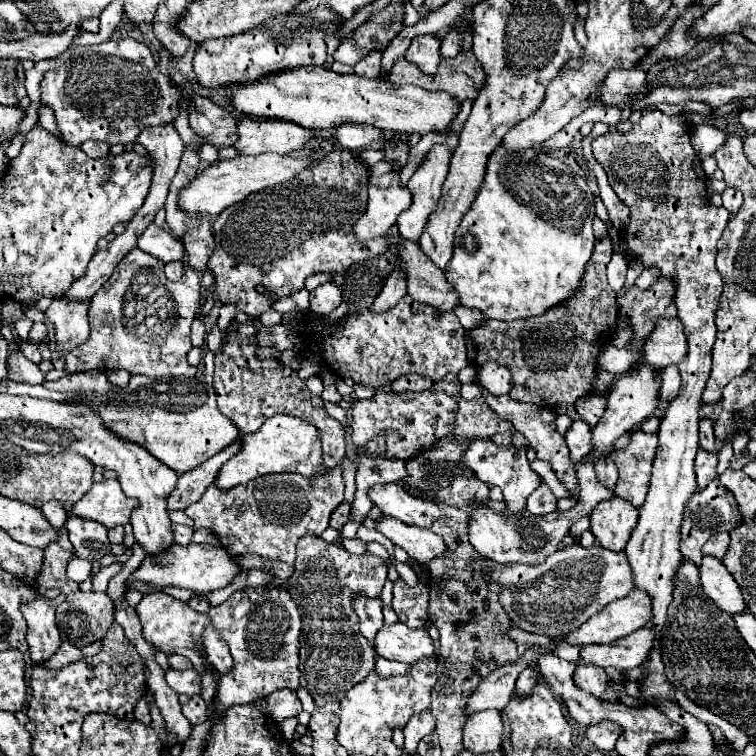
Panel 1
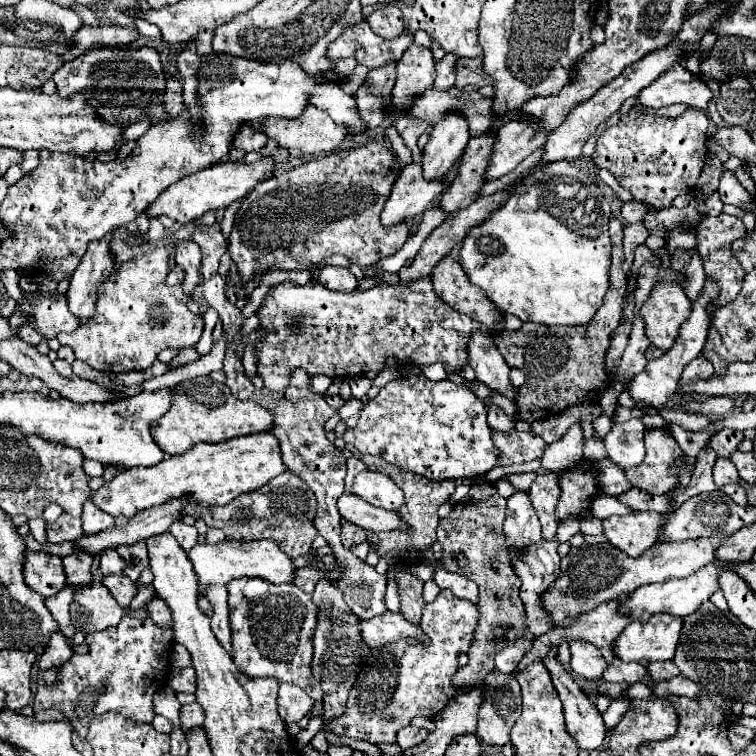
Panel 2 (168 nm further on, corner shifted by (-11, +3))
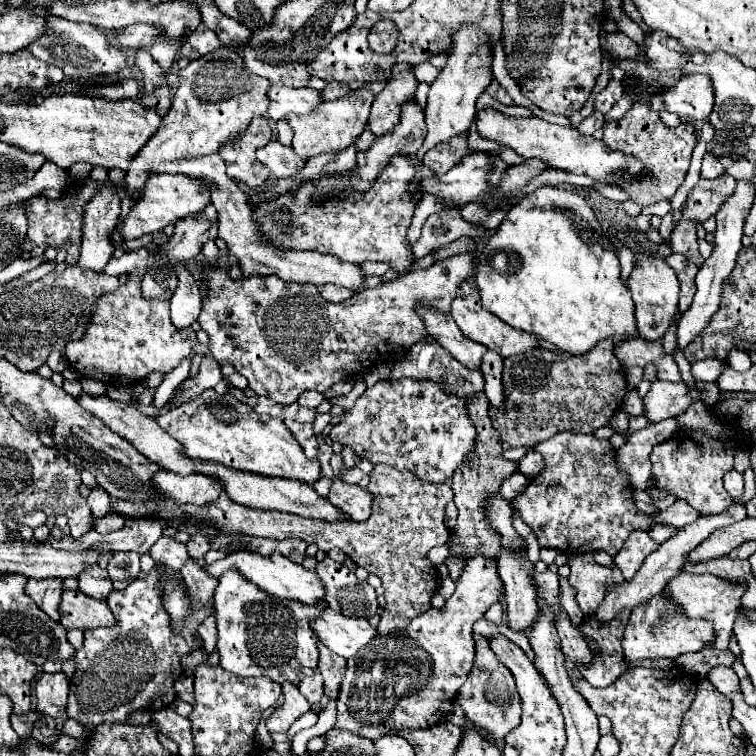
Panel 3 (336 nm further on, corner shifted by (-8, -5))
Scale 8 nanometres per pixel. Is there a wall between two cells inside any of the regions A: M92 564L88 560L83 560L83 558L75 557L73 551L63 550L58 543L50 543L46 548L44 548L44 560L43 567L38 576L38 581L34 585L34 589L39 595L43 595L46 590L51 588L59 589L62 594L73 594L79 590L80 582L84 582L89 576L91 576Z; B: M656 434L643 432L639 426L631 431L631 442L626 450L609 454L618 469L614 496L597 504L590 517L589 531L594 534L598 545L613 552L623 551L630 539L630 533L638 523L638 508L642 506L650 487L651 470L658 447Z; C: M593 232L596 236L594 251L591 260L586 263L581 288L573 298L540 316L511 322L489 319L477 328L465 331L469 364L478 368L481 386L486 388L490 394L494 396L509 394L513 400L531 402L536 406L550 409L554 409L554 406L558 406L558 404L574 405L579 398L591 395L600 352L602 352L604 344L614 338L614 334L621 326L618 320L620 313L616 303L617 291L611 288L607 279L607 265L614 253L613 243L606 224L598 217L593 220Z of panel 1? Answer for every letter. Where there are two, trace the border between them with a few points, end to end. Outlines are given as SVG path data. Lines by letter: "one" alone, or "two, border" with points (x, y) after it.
A: two, border (75, 557), (67, 564), (66, 574), (78, 584)
B: two, border (614, 495), (622, 497), (637, 509)
C: two, border (478, 368), (488, 360), (495, 360), (501, 363), (511, 373), (512, 384), (509, 393)

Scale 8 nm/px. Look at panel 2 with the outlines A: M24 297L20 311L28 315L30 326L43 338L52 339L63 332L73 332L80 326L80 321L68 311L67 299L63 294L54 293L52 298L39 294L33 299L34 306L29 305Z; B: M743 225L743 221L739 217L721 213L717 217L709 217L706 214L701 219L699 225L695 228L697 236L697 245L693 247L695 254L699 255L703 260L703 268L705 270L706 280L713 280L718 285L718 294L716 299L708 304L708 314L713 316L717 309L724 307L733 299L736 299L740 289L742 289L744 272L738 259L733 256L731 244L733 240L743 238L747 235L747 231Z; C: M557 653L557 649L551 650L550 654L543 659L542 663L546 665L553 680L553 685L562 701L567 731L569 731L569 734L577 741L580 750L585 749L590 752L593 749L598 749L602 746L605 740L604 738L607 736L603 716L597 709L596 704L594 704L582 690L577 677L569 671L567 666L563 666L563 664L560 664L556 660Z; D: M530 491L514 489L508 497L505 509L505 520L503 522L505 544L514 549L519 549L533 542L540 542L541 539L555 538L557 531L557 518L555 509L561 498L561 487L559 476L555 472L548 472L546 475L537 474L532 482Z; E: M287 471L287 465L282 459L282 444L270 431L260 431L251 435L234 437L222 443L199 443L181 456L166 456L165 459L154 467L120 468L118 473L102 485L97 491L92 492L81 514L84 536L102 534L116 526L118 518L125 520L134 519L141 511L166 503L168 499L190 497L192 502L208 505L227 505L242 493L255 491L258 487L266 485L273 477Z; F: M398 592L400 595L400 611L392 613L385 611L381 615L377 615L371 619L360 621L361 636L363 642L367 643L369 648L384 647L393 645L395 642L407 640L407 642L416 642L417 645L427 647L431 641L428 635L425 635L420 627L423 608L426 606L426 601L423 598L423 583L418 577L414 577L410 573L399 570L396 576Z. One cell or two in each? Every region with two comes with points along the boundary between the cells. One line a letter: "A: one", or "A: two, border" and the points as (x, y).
A: one
B: one
C: one
D: two, border (530, 491), (530, 500), (538, 516), (542, 538)
E: two, border (91, 498), (97, 506), (116, 519)
F: two, border (398, 613), (409, 620), (419, 625)

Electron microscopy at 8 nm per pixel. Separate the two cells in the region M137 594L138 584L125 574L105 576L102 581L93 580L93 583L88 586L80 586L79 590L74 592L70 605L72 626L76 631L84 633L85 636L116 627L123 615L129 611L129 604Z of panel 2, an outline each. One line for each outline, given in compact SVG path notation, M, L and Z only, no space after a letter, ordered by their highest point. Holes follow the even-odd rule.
M125 574L105 576L102 583L107 587L107 590L111 591L113 597L115 597L115 602L124 611L129 611L129 604L133 601L133 597L138 594L138 584Z
M102 581L80 586L70 605L72 626L85 636L118 626L125 614Z

